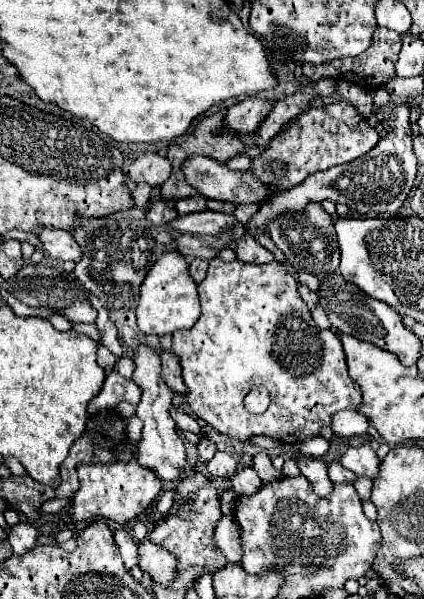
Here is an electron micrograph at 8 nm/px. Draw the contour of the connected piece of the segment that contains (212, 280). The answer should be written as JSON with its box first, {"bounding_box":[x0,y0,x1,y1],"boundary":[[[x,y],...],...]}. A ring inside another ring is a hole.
{"bounding_box":[171,257,361,445],"boundary":[[[213,257],[207,277],[199,285],[199,293],[201,317],[191,329],[173,335],[171,351],[179,357],[183,367],[187,403],[203,423],[237,441],[247,441],[249,435],[267,435],[275,441],[297,445],[303,439],[319,437],[321,429],[331,427],[337,411],[357,409],[361,405],[361,389],[349,377],[339,337],[315,325],[307,303],[297,293],[295,275],[283,263],[245,265],[237,259],[225,263]],[[253,387],[265,387],[271,395],[271,405],[261,415],[249,413],[243,405],[245,395]]]}

